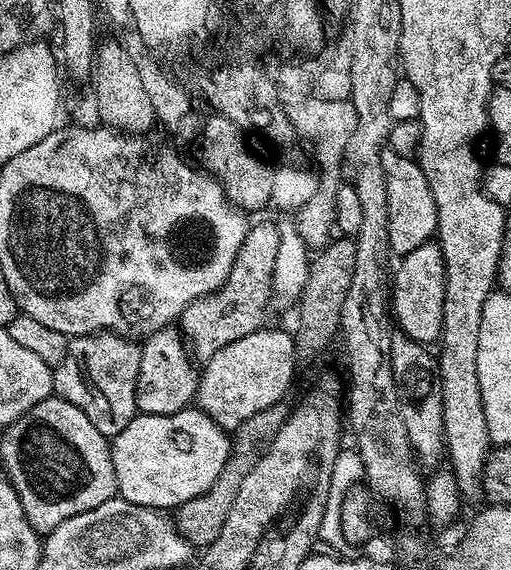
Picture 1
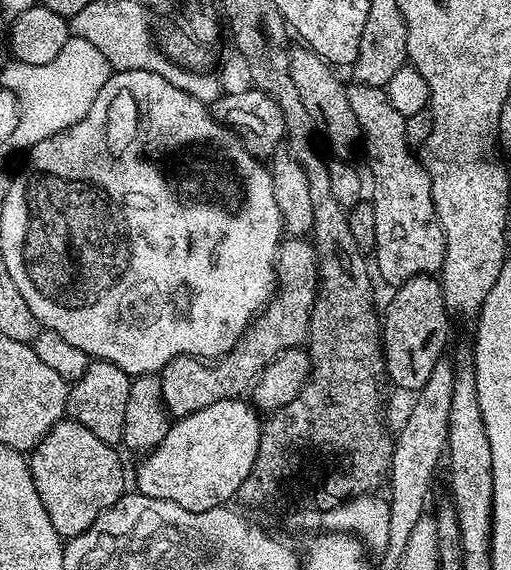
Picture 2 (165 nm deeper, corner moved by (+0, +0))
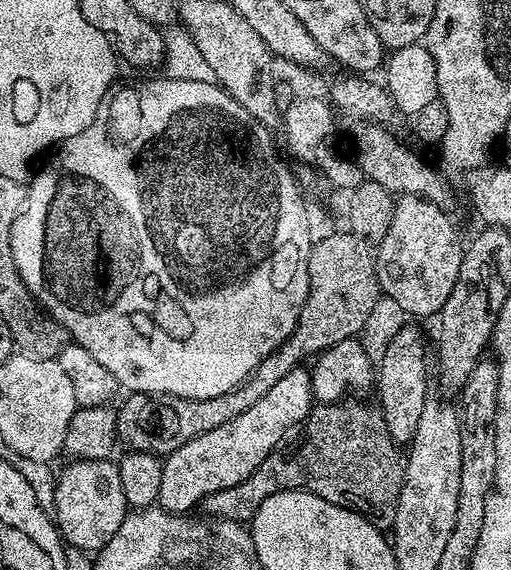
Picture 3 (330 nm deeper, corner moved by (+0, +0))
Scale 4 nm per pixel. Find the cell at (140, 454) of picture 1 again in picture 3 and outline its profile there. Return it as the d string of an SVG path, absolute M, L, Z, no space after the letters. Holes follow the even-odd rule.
M301 366L290 370L282 382L278 382L267 393L245 410L238 418L230 418L223 426L214 430L206 430L206 434L198 434L186 446L178 446L178 450L168 453L162 470L162 490L158 501L159 507L166 512L188 514L192 507L203 505L210 494L226 490L230 486L238 486L274 449L285 443L284 435L292 427L303 425L314 407L312 394L312 374L307 367Z

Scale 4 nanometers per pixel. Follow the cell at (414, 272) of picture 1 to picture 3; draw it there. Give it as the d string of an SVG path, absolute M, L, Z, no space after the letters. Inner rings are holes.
M400 328L392 336L384 357L378 360L378 375L374 380L375 391L380 391L378 407L384 421L386 430L390 430L390 438L401 446L411 445L414 434L418 430L418 422L422 422L422 410L430 403L428 396L428 348L424 345L424 336L416 328Z

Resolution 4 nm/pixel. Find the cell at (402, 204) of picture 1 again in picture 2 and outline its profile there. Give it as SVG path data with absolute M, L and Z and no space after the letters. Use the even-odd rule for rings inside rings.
M352 82L347 85L348 101L350 102L350 110L354 110L354 118L358 118L358 126L362 133L362 145L364 144L364 152L368 155L368 172L370 177L370 202L374 206L374 234L376 235L376 247L374 249L374 255L376 255L376 264L374 260L374 268L380 271L380 276L386 283L392 284L391 286L399 286L405 284L410 278L415 276L431 276L439 273L440 269L444 267L444 255L446 254L446 242L444 241L444 231L440 225L440 219L436 213L436 203L432 197L432 191L430 190L430 178L428 172L424 169L423 163L418 159L414 153L413 145L408 143L406 138L406 122L404 116L398 114L398 110L394 110L394 106L390 106L390 98L387 91L384 88L378 86L370 86L369 84L361 84L359 82Z

